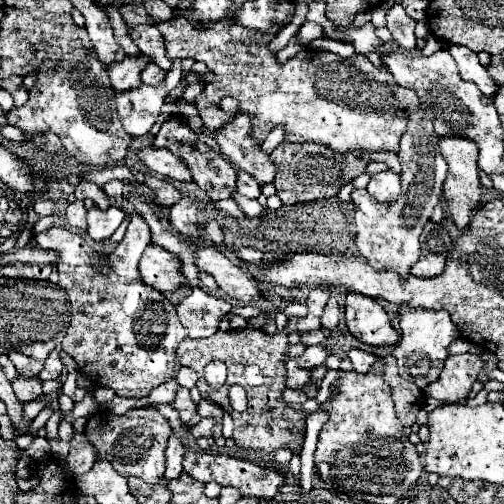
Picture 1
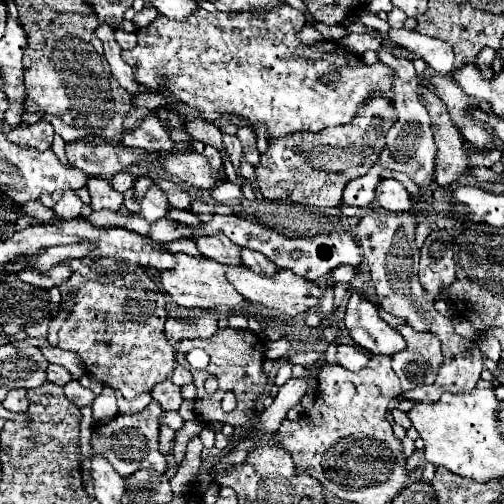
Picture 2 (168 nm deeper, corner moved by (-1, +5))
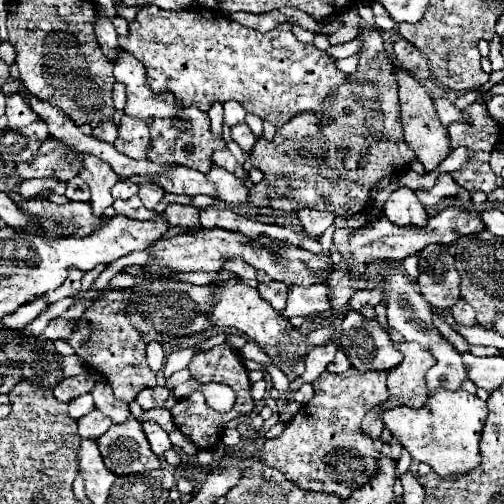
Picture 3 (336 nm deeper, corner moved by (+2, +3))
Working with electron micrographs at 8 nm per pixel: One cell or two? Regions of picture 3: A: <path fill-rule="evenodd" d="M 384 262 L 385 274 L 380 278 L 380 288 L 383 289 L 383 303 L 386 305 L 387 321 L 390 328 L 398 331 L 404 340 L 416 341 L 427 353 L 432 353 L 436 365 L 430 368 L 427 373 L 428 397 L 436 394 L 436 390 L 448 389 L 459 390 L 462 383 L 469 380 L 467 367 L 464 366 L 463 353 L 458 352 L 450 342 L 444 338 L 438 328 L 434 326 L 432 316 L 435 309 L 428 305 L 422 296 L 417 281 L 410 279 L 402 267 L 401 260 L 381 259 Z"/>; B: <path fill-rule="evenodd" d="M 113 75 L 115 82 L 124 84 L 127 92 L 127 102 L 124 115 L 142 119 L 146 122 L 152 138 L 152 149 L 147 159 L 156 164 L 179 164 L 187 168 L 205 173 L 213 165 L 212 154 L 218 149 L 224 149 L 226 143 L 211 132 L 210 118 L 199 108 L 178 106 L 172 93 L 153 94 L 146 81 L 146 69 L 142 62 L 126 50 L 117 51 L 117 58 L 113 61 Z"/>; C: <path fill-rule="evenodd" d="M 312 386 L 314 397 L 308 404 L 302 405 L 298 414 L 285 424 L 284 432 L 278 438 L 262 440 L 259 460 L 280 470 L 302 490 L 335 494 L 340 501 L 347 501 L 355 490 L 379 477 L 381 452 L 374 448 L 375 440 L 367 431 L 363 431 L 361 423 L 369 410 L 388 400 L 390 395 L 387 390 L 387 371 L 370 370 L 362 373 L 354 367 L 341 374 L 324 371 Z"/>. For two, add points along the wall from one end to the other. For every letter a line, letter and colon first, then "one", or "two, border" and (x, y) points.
A: one
B: one
C: one

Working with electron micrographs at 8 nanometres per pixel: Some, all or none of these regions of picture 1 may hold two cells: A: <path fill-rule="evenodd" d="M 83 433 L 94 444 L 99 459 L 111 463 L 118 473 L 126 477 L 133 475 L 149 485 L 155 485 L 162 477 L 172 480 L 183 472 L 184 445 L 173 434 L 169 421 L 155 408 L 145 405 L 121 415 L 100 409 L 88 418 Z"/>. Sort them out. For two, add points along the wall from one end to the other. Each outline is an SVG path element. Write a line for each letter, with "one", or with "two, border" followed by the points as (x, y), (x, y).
A: two, border (172, 434), (166, 441), (164, 451), (164, 476)

